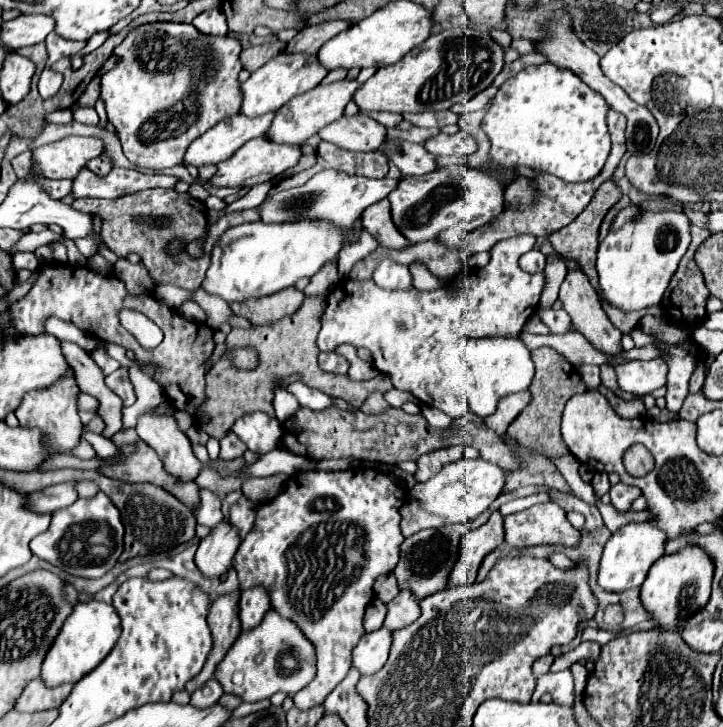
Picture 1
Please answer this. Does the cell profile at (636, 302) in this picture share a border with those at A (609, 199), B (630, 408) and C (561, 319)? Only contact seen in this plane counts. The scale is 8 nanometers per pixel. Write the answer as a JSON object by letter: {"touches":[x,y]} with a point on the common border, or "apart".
{"A":{"touches":[595,264]},"B":"apart","C":"apart"}

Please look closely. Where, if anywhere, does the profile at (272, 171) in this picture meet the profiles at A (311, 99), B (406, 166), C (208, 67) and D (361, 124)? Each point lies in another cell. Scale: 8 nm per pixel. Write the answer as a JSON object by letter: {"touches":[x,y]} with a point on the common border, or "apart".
{"A":{"touches":[281,143]},"B":"apart","C":"apart","D":"apart"}

